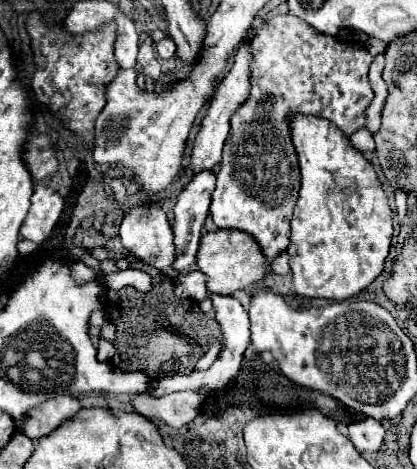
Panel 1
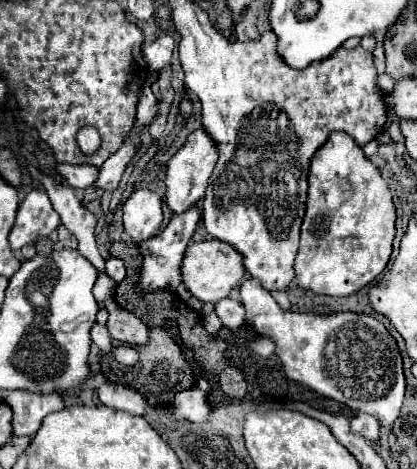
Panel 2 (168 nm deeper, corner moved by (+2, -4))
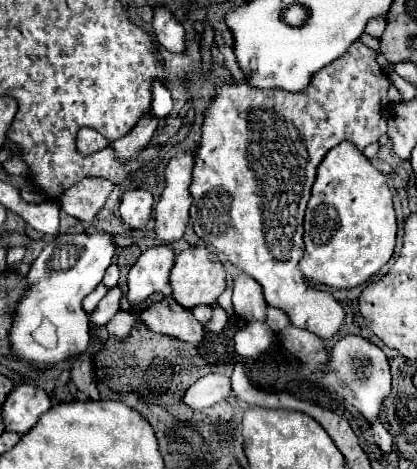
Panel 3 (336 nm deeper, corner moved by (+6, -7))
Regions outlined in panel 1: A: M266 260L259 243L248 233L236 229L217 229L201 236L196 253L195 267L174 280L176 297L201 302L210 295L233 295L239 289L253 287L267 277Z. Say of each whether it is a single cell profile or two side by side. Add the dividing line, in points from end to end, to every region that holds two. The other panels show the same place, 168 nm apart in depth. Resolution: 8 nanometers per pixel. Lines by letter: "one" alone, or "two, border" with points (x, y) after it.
A: two, border (195, 266), (205, 277), (206, 291), (210, 294)

